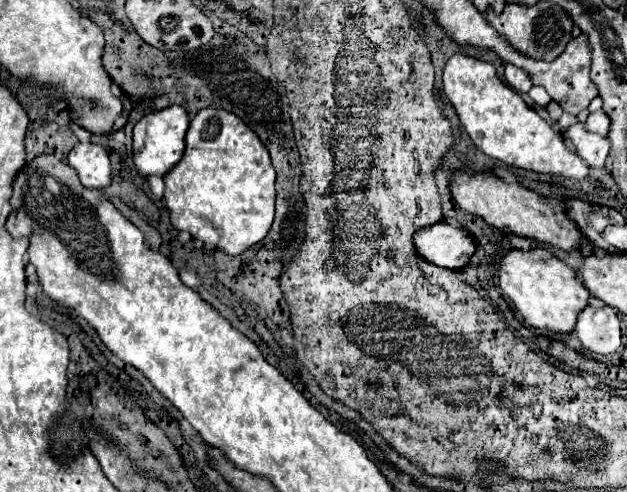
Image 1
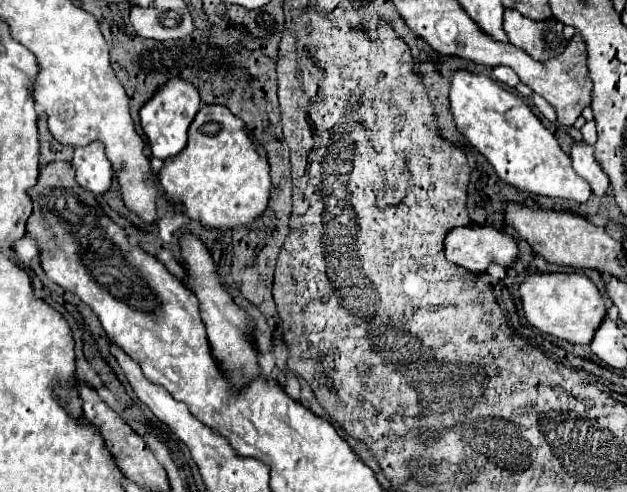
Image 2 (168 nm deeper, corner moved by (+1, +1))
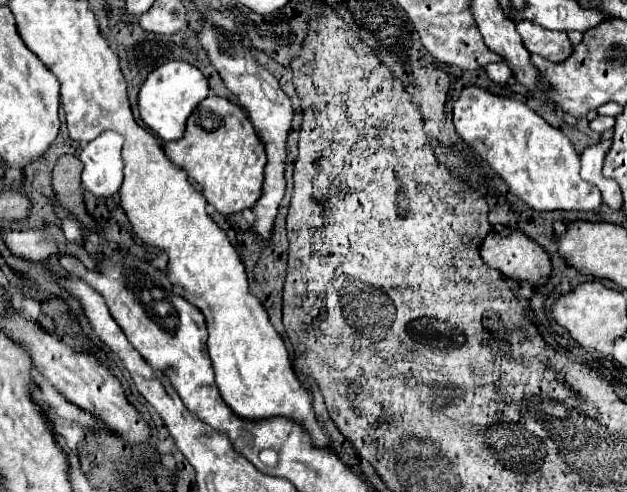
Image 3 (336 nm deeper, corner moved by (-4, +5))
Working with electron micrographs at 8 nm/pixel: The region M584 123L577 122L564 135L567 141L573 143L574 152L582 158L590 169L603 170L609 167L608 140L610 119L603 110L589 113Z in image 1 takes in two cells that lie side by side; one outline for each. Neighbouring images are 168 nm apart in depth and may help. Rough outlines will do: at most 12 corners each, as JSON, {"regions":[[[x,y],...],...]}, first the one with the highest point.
{"regions":[[[603,110],[589,113],[584,128],[607,137],[610,119]],[[577,122],[564,132],[590,169],[609,167],[608,137]]]}

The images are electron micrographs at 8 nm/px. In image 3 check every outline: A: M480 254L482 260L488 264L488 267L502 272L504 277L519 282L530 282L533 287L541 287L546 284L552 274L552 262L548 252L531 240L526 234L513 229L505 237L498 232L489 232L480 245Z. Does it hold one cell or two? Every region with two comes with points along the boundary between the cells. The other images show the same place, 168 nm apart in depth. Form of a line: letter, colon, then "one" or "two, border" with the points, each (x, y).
A: one

